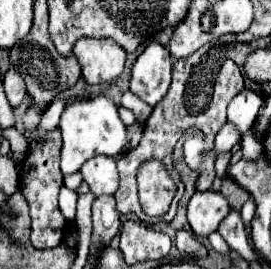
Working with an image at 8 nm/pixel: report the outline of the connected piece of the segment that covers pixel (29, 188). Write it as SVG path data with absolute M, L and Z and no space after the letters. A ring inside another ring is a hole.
M53 129L47 133L39 143L31 143L29 153L25 155L21 165L29 165L26 175L21 177L19 191L23 193L27 205L29 205L29 215L31 215L31 245L35 249L53 249L61 243L63 239L63 227L65 227L65 217L59 211L57 205L57 195L59 187L63 185L63 174L60 168L60 152L62 138L59 129Z

